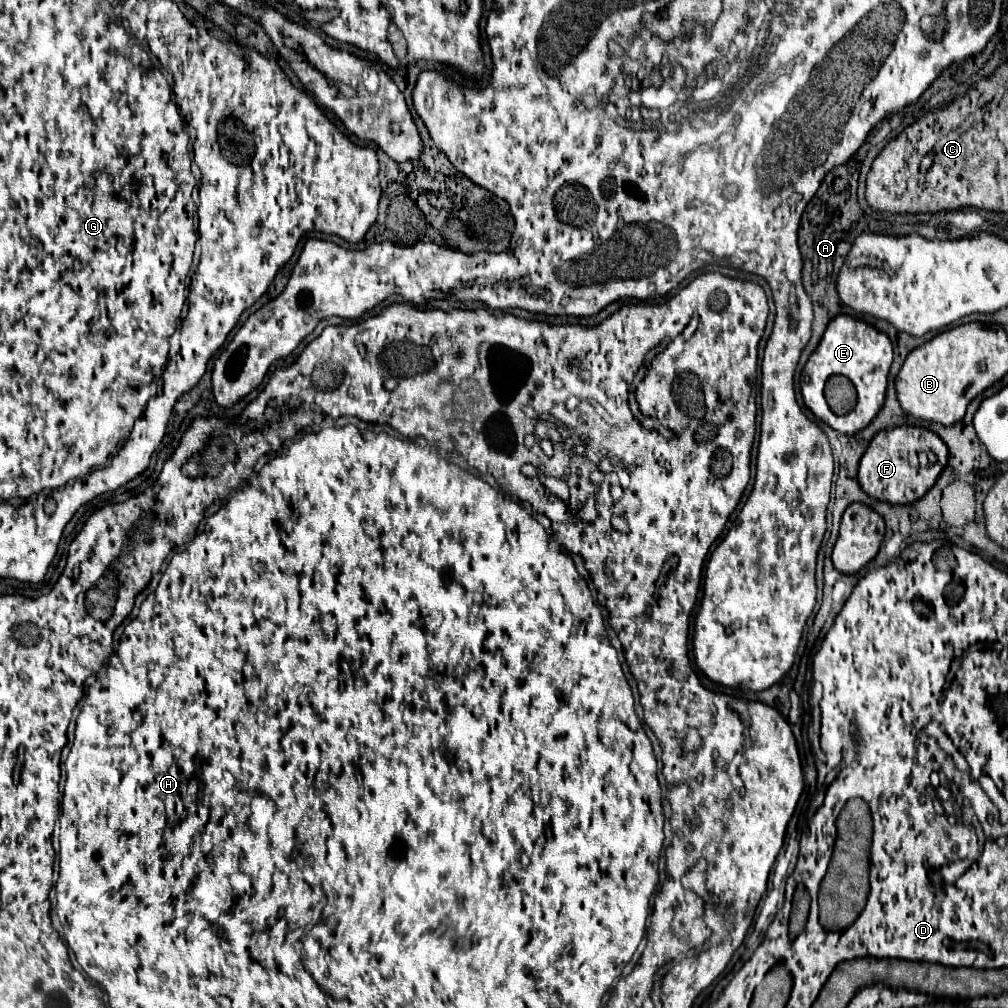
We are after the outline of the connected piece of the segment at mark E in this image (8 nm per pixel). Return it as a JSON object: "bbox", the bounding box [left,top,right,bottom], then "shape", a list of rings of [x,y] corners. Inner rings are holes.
{"bbox":[802,314,892,436],"shape":[[[840,314],[840,316],[830,320],[818,348],[814,350],[814,354],[806,362],[804,370],[808,372],[810,382],[808,382],[808,386],[802,388],[804,404],[812,410],[812,414],[816,418],[826,422],[836,432],[842,432],[846,436],[856,434],[870,424],[870,420],[876,416],[876,412],[880,410],[880,406],[884,402],[890,364],[892,364],[892,342],[890,342],[890,338],[884,332],[876,330],[874,326],[870,326],[862,320]],[[834,374],[850,376],[856,384],[858,402],[856,402],[854,410],[848,412],[846,416],[836,416],[824,400],[824,382],[828,376],[834,376]]]}

